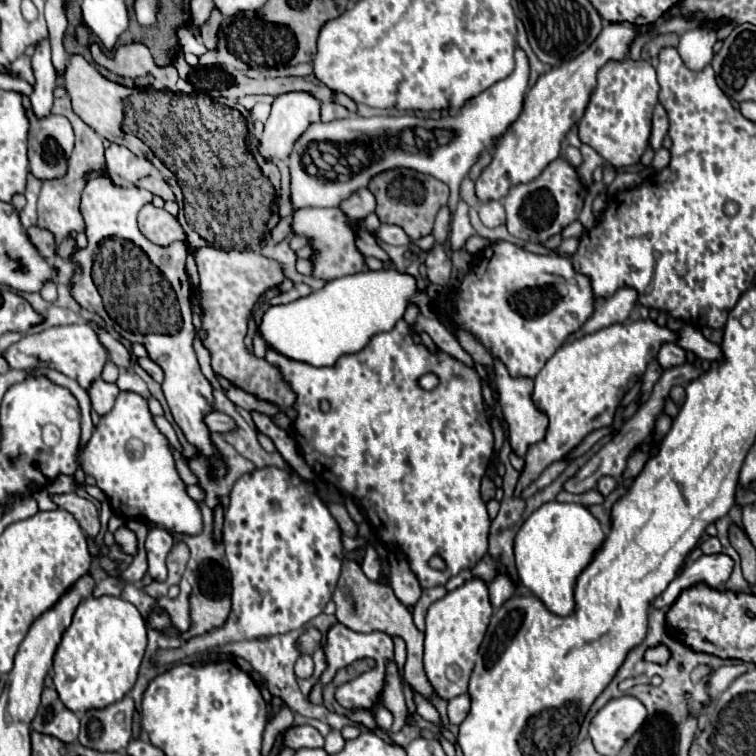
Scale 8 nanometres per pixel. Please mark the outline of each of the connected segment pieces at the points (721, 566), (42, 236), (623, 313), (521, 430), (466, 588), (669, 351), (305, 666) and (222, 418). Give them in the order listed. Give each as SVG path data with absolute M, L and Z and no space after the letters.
M726 553L702 555L692 565L686 565L682 573L666 587L666 591L654 599L654 607L670 607L682 589L696 583L706 583L712 589L720 589L732 575L734 559Z
M30 227L26 233L28 233L32 245L40 251L40 255L44 259L50 259L54 255L54 237L52 237L50 231L38 229L38 227Z
M622 287L618 289L614 295L610 295L608 299L600 299L596 301L596 311L594 315L584 323L584 327L574 333L570 337L572 339L578 339L586 333L592 333L592 331L598 331L602 327L608 327L608 325L614 325L614 323L622 323L630 317L632 309L638 305L638 293L636 289L632 287Z
M494 357L494 369L496 369L496 389L498 389L498 403L502 409L502 415L508 421L510 427L510 445L512 451L518 457L524 457L528 447L538 443L548 429L548 415L544 415L544 411L540 411L536 407L536 403L532 403L532 379L512 379L512 375L508 375L508 369L504 367L504 363L500 363L500 359Z
M468 579L462 587L448 591L428 609L424 631L424 669L438 697L448 701L468 691L468 679L474 667L476 651L484 639L490 617L492 605L488 597L488 585L484 583L484 579Z
M664 343L660 353L658 353L658 363L664 371L678 367L678 365L684 365L686 363L686 351L676 343Z
M300 655L300 657L298 657L298 661L296 661L296 667L294 667L294 671L296 671L296 675L298 675L298 677L304 677L304 679L308 679L308 677L312 675L312 671L314 671L312 657L310 657L310 655Z
M218 411L208 413L204 421L210 431L218 431L218 433L234 433L236 431L236 421L224 413L218 413Z

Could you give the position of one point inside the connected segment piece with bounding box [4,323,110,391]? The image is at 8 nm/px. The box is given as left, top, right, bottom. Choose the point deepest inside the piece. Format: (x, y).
(75, 350)

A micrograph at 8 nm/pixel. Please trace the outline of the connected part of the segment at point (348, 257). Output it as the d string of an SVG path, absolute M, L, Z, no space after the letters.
M330 207L330 209L296 209L292 215L292 233L296 235L304 235L310 243L310 247L314 249L312 255L312 277L322 279L322 281L330 281L342 275L354 275L360 273L364 269L364 255L358 251L356 247L356 231L350 225L350 219L344 215L344 211L340 211L338 207Z

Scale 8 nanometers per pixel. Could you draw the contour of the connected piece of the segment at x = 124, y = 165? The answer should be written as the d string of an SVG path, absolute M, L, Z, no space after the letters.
M116 143L106 149L106 167L120 183L138 183L140 179L156 173L156 167L148 163L148 159L140 159L130 149Z

